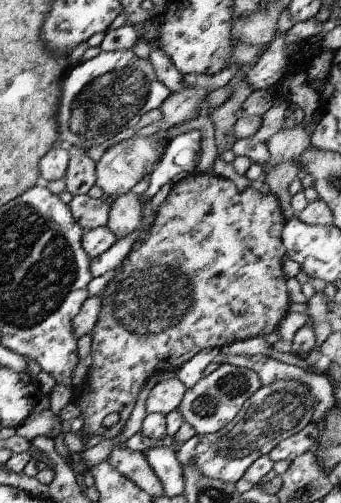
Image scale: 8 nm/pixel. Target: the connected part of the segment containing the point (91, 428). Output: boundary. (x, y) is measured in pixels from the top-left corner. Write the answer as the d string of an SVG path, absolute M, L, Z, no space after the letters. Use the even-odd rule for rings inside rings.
M214 173L190 174L172 185L146 237L134 245L115 271L116 277L99 293L103 302L91 332L92 351L84 382L88 391L82 399L75 398L88 435L100 435L103 439L118 437L135 407L144 381L155 373L179 369L204 349L222 349L230 343L254 337L264 337L271 347L274 346L292 304L282 269L285 221L276 195L262 194L252 187L238 191L231 179ZM111 413L118 413L119 421L112 427L104 427L102 422Z

